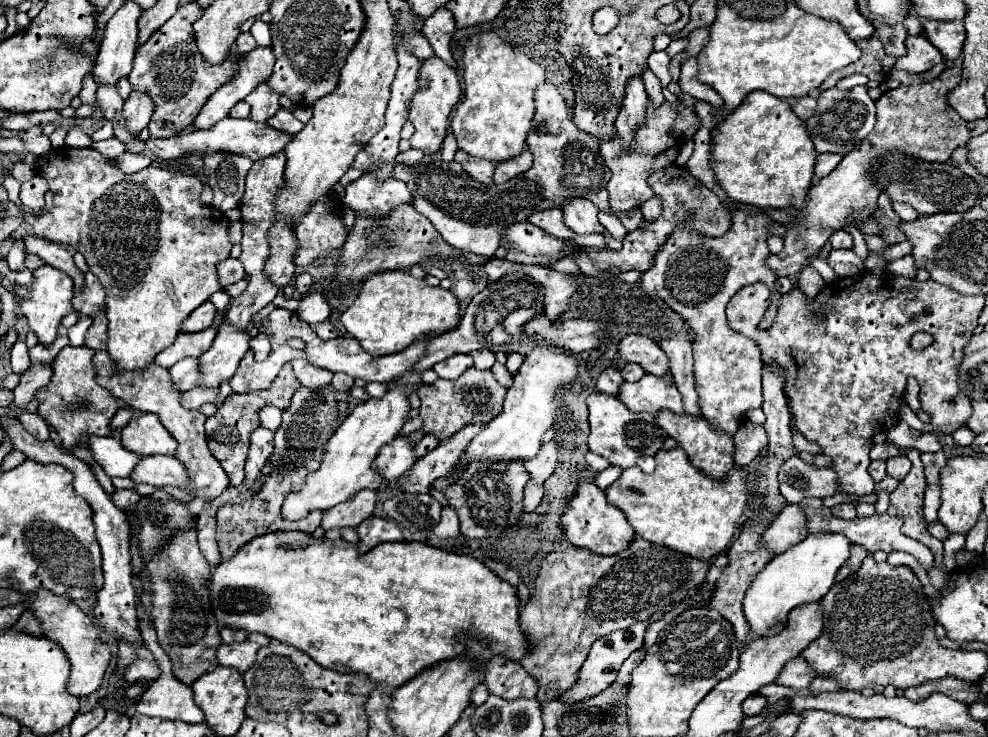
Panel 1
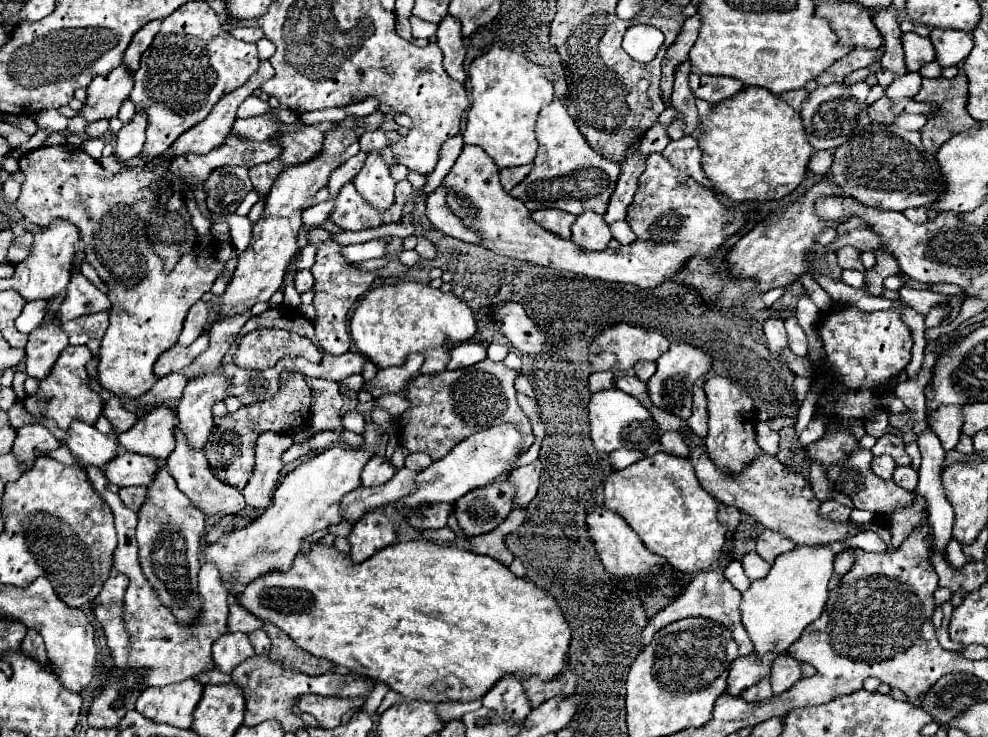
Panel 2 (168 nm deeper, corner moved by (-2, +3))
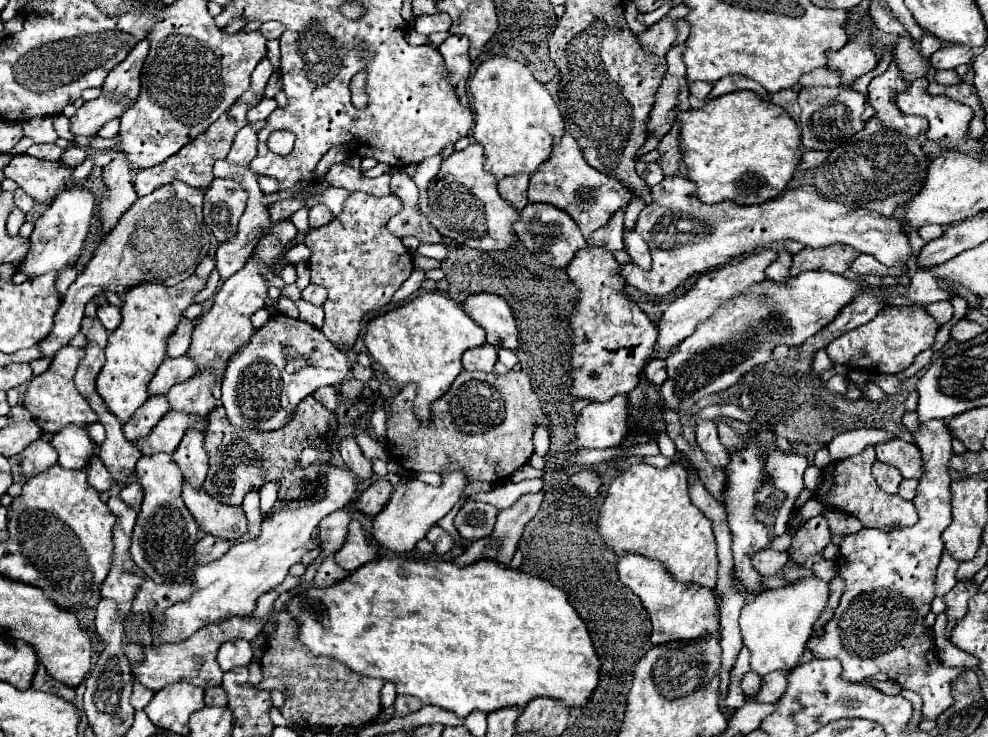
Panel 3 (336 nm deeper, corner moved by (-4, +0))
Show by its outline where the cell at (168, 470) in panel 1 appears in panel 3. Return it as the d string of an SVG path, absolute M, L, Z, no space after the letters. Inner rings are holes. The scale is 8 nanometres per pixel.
M96 456L96 458L92 458L92 466L88 466L86 474L88 474L88 484L90 484L92 488L96 488L98 492L110 490L110 488L112 488L112 484L114 484L114 480L112 480L110 472L106 470L106 466L100 462L100 458L98 458L98 456Z

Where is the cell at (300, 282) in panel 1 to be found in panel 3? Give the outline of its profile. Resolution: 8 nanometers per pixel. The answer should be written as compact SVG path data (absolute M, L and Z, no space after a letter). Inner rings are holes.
M310 284L310 286L302 292L302 298L304 298L306 302L314 304L314 306L324 306L328 294L326 294L326 290L324 290L322 286L314 286L314 284Z

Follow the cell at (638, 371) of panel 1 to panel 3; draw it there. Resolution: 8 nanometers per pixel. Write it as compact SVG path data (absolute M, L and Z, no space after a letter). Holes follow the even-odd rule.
M656 358L656 360L652 360L652 362L648 362L648 366L644 368L644 376L652 382L652 384L656 384L656 386L662 386L664 382L666 382L666 366L664 366L664 360L660 360L660 358Z

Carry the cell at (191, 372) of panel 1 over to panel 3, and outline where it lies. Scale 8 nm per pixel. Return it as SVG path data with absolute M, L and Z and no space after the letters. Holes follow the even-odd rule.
M152 396L148 398L134 414L132 418L122 426L124 436L128 442L136 442L152 432L152 428L158 424L158 420L168 412L168 400L166 396Z

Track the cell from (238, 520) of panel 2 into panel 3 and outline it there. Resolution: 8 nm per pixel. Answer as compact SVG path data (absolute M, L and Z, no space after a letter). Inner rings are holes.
M206 534L204 538L200 538L194 546L194 556L196 556L196 562L198 564L208 564L216 558L220 558L222 554L226 554L226 550L234 546L234 542L226 542L222 538L216 538L216 536L210 536Z

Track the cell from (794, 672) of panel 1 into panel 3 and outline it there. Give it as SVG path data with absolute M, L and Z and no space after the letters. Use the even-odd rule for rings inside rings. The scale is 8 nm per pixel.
M772 672L768 676L762 678L762 686L760 686L760 694L756 694L756 702L764 702L764 704L774 704L780 700L780 696L786 692L786 676L788 672Z

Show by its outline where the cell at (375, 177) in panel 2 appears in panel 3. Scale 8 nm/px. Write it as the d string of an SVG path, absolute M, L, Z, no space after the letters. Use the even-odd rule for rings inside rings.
M352 192L348 196L348 202L344 202L344 210L338 218L334 218L328 226L324 228L316 228L310 230L304 244L310 248L312 256L310 256L310 282L312 284L320 284L328 290L328 302L324 306L324 326L322 326L322 334L336 346L344 346L344 348L352 348L354 340L358 338L358 330L360 330L360 322L368 312L374 312L382 306L386 306L392 298L392 294L408 280L408 276L412 274L414 266L412 266L412 256L410 250L400 242L400 238L396 238L394 234L390 234L390 230L386 228L388 220L392 216L396 216L402 210L402 202L396 196L370 196L364 192Z

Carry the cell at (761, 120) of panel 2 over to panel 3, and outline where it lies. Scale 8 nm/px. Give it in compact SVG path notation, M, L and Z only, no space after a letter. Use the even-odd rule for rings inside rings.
M730 92L726 96L710 98L702 108L678 112L680 122L680 150L682 162L688 170L688 180L696 184L698 198L706 204L730 200L736 204L762 204L780 196L794 176L802 158L800 126L776 104L762 100L754 92Z

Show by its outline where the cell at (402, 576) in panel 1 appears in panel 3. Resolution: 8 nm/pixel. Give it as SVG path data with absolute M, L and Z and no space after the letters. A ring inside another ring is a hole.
M404 556L398 558L380 558L374 562L364 564L356 572L352 572L348 578L338 582L336 586L328 588L308 588L300 596L294 596L288 604L288 614L292 614L300 622L300 642L306 644L314 654L332 656L338 662L346 664L350 670L364 674L364 676L376 676L384 678L388 682L396 682L398 694L410 694L422 700L422 704L440 706L446 710L456 712L460 718L466 718L472 710L480 712L496 712L504 706L516 706L520 712L524 706L534 698L554 698L560 700L564 708L582 708L592 698L598 682L600 682L600 658L594 650L592 638L588 634L588 628L584 620L576 614L574 606L568 602L568 596L564 590L552 586L548 580L534 578L526 572L518 572L512 568L506 568L498 564L496 560L478 560L474 564L468 564L464 568L458 568L454 562L436 562L436 560L408 560Z

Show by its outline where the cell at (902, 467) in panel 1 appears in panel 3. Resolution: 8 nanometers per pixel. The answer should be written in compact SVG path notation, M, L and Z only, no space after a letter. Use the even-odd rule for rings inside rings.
M904 480L904 482L900 484L900 490L898 490L900 498L904 498L904 500L914 500L916 486L918 486L918 482L916 482L916 480Z

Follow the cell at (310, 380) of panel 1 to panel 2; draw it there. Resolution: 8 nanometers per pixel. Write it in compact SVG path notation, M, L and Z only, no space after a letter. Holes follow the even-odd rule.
M306 379L306 385L312 389L312 407L310 407L310 423L316 431L340 431L340 409L342 409L342 393L336 381L328 379Z

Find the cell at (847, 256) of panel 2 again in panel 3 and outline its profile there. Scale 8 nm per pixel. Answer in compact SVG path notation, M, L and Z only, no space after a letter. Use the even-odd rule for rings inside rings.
M860 254L854 264L852 264L852 270L858 272L858 274L878 274L878 276L900 276L906 272L906 266L884 266L880 264L876 258L872 258L870 254Z

